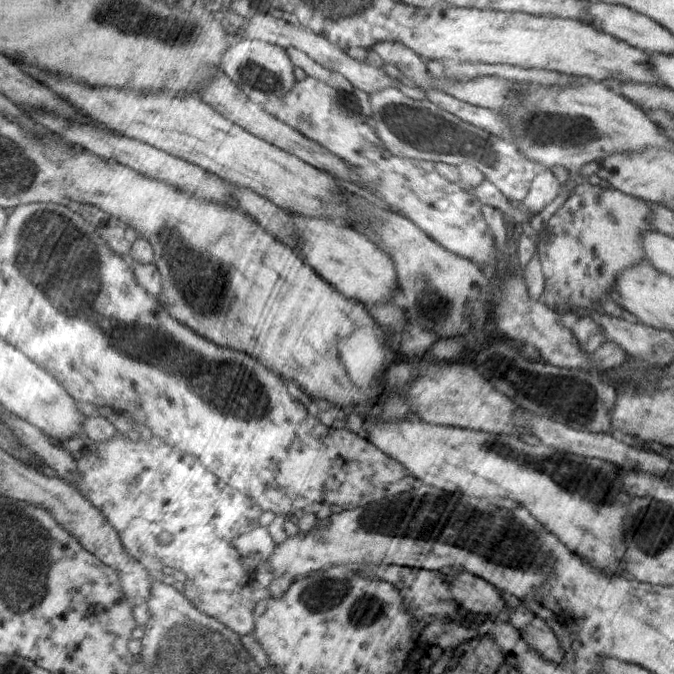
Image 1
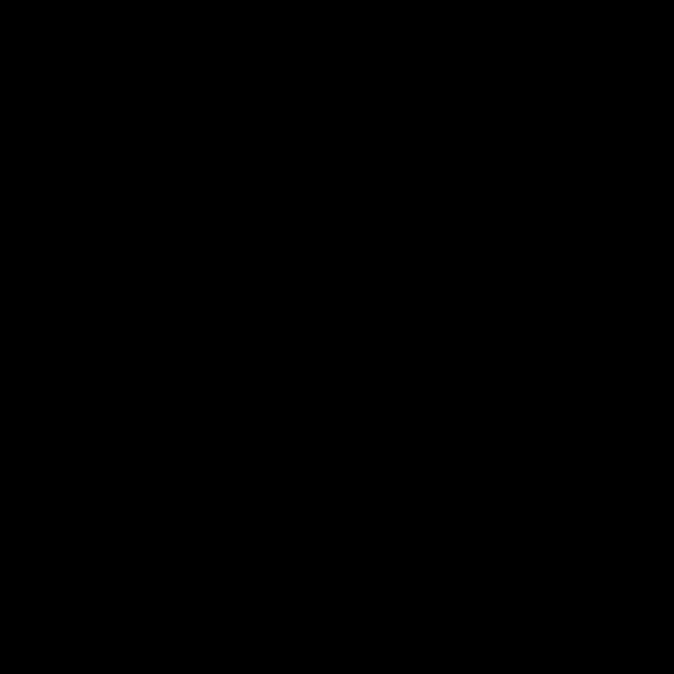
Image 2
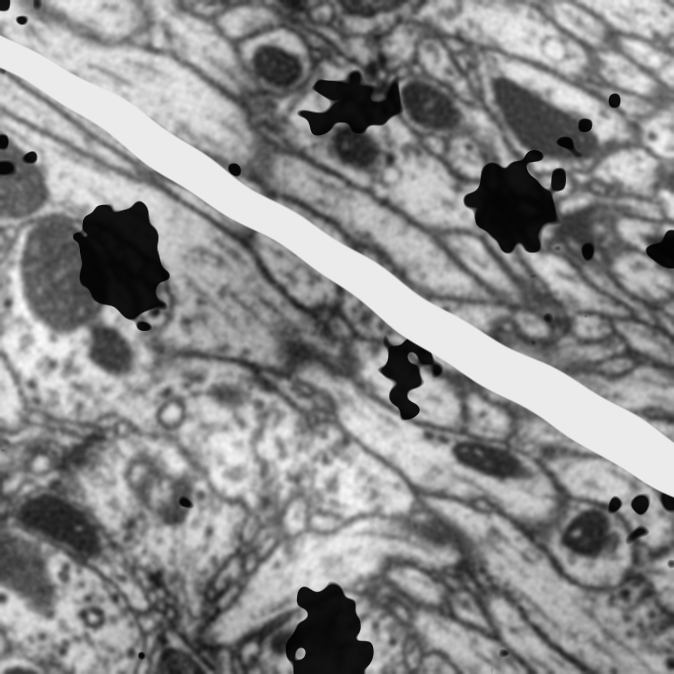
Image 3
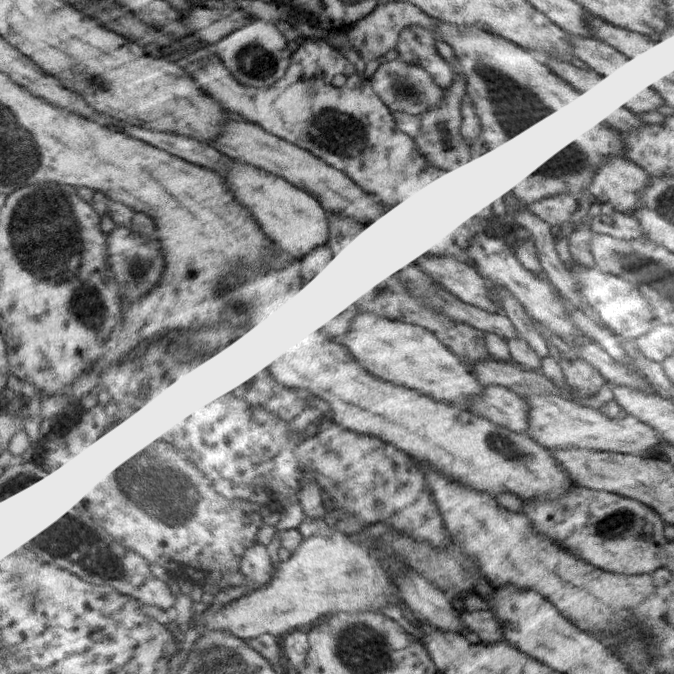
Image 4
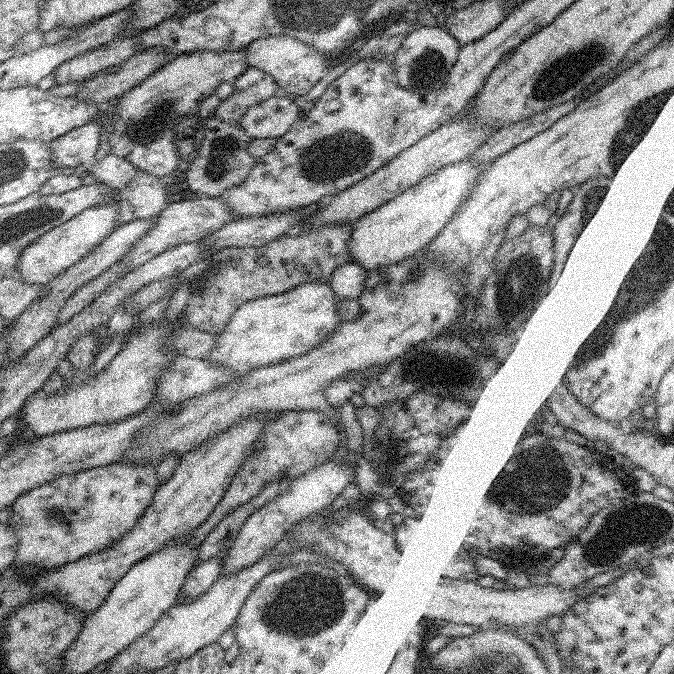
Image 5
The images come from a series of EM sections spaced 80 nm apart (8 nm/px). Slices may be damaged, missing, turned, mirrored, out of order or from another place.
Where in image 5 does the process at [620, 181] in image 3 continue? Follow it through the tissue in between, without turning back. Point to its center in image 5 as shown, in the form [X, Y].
[76, 148]

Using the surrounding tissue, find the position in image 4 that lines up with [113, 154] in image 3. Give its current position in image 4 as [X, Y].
[123, 125]

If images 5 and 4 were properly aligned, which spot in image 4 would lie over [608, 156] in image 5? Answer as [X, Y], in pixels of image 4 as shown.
[35, 156]

